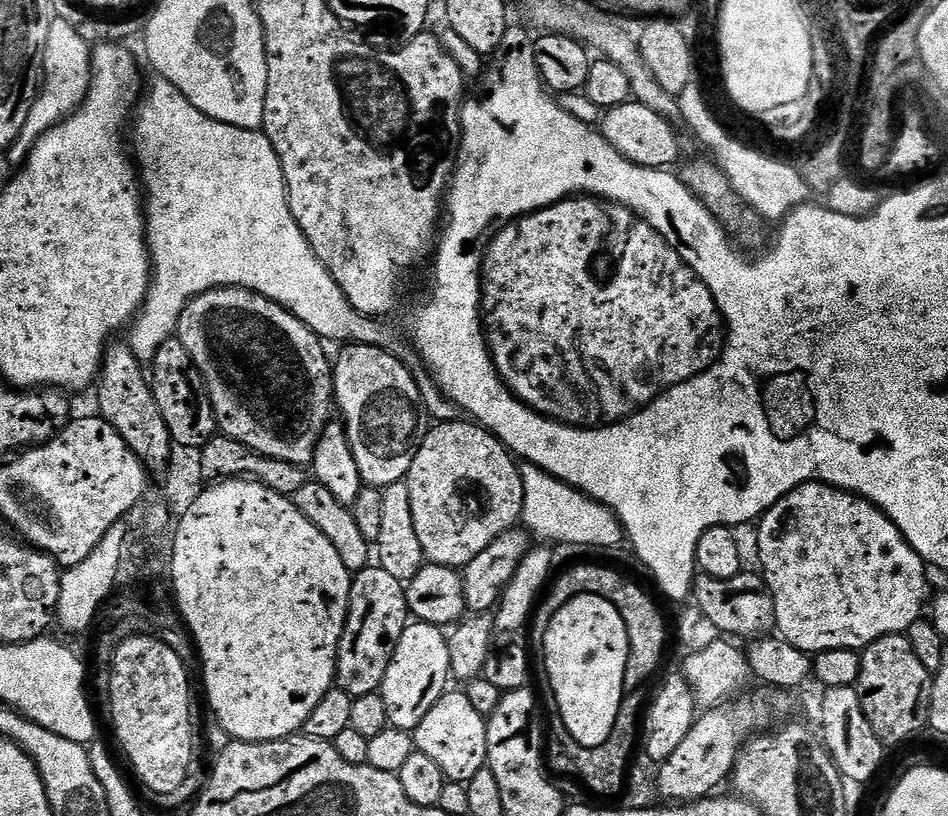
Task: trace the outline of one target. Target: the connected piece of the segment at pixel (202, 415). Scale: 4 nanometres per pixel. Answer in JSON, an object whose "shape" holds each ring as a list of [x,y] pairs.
{"shape":[[[179,338],[168,340],[158,350],[154,362],[150,366],[150,383],[152,393],[158,402],[158,410],[162,410],[162,418],[166,418],[166,426],[172,435],[173,445],[199,450],[206,442],[217,435],[216,415],[210,400],[208,387],[190,354],[186,354],[186,346],[182,346]]]}

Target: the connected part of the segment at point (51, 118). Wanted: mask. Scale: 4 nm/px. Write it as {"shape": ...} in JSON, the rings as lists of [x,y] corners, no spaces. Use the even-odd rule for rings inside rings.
{"shape":[[[53,19],[50,38],[46,38],[40,91],[36,94],[36,101],[30,106],[30,114],[26,114],[26,126],[22,126],[16,143],[10,149],[10,155],[16,166],[23,165],[38,137],[49,132],[55,124],[60,123],[65,116],[80,107],[84,96],[88,93],[89,79],[90,45],[78,36],[76,26],[64,20]]]}

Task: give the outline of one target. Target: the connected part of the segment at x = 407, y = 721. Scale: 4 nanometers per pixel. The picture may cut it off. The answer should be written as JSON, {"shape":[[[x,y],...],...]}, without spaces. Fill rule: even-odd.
{"shape":[[[409,622],[398,638],[394,658],[386,666],[380,697],[386,702],[386,714],[391,727],[415,733],[418,722],[430,714],[430,706],[438,702],[450,688],[450,646],[443,627],[423,622]]]}

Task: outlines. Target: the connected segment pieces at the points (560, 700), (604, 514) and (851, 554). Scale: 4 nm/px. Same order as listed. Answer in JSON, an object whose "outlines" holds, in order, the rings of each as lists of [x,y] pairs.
{"outlines":[[[[582,594],[566,602],[566,606],[554,614],[542,651],[545,652],[548,684],[556,699],[554,708],[569,734],[584,748],[602,746],[602,742],[610,738],[610,730],[614,730],[620,704],[626,695],[624,675],[630,649],[622,614],[618,614],[606,598]]],[[[521,463],[520,473],[524,495],[522,524],[535,539],[536,536],[540,539],[537,541],[553,545],[573,544],[576,548],[616,548],[625,543],[624,527],[605,504],[598,503],[593,496],[578,491],[557,476],[543,472],[537,464]]],[[[819,482],[804,484],[801,488],[796,488],[790,494],[783,496],[770,511],[765,512],[758,521],[758,527],[760,529],[756,532],[756,548],[760,551],[760,564],[764,567],[762,575],[774,598],[775,631],[786,642],[790,642],[790,646],[809,654],[839,648],[863,650],[883,636],[898,636],[907,633],[908,628],[914,626],[914,622],[925,615],[926,601],[929,599],[929,569],[921,556],[908,545],[895,522],[886,513],[875,508],[869,500],[863,500],[861,496],[856,496],[853,492],[844,492],[841,488],[832,488],[828,484]]]]}

